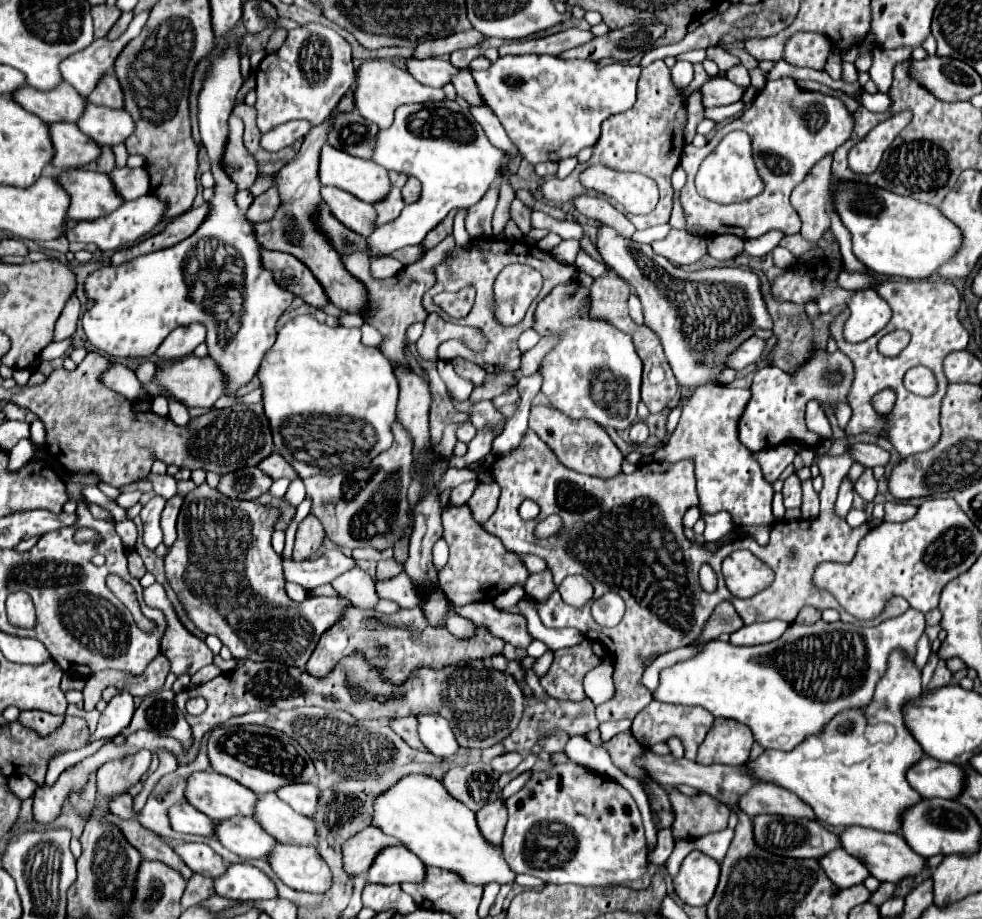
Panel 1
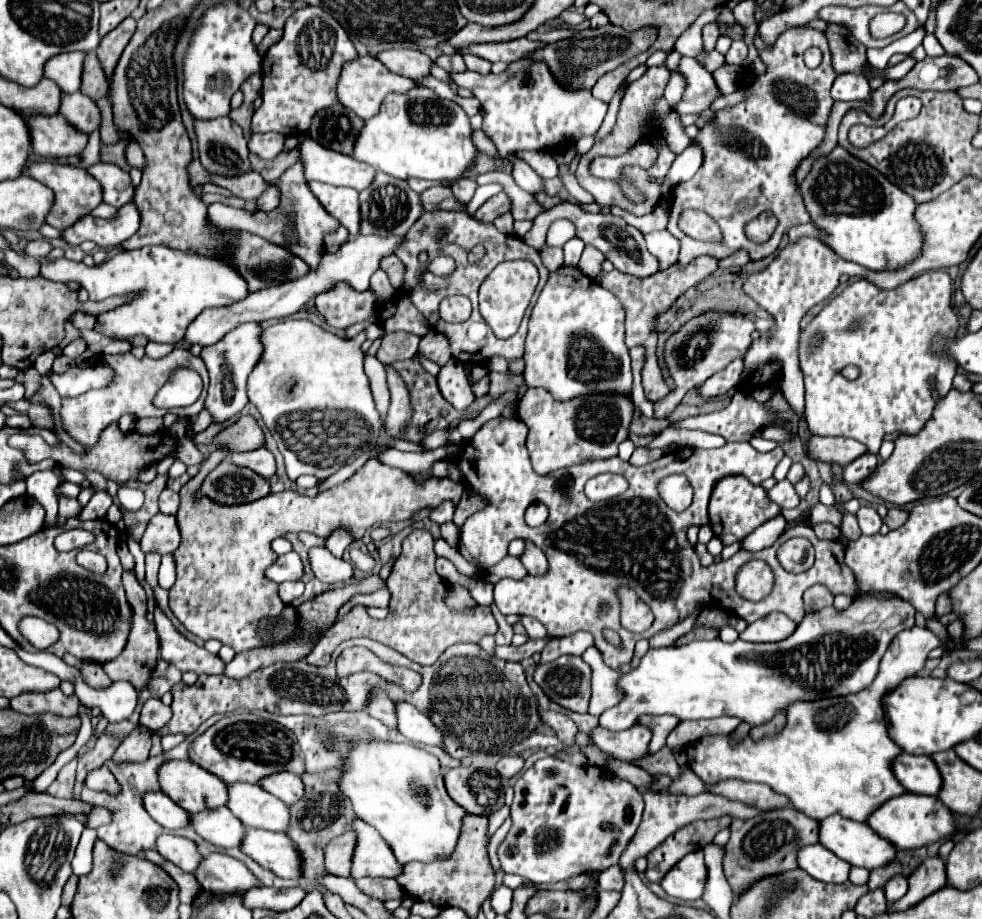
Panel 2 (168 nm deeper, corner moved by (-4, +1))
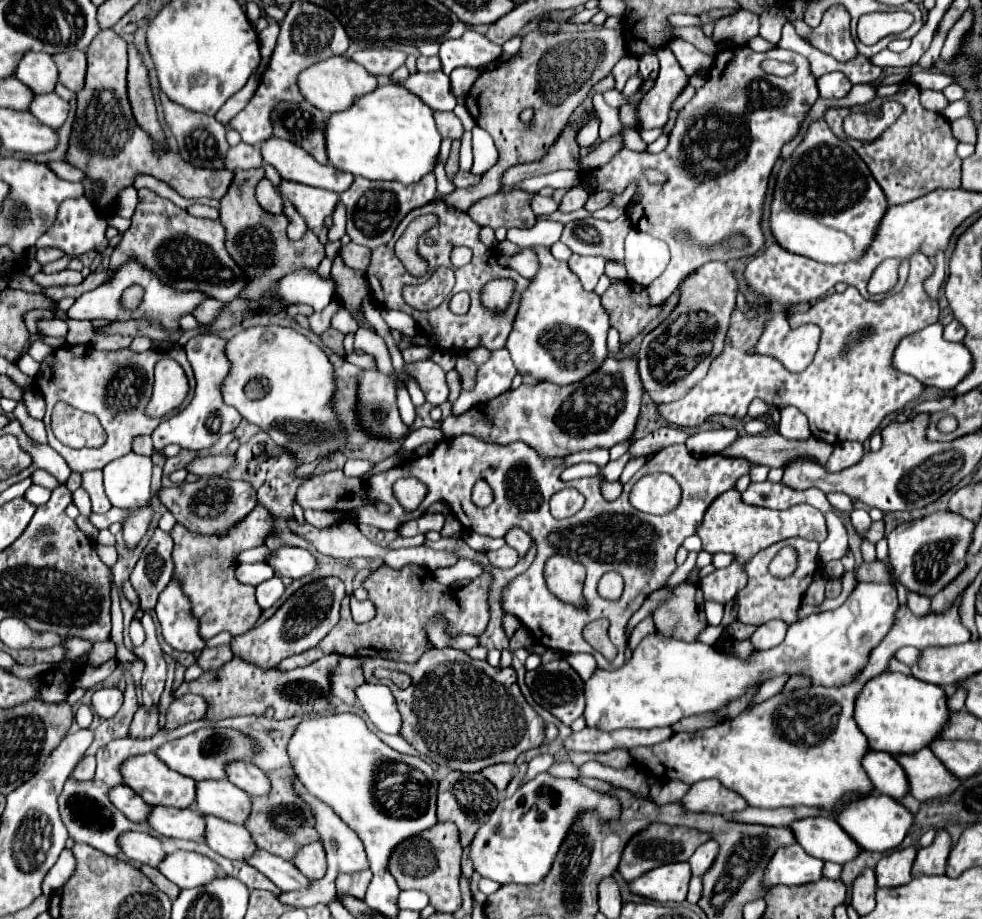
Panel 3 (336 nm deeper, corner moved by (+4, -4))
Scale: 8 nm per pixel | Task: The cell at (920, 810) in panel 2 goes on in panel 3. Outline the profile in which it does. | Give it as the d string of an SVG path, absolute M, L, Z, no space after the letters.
M872 794L868 798L854 800L848 808L842 810L838 818L838 824L848 832L848 836L854 838L862 846L862 850L870 850L870 852L888 852L898 848L906 838L906 834L910 832L912 822L914 822L914 814L894 798L884 794Z

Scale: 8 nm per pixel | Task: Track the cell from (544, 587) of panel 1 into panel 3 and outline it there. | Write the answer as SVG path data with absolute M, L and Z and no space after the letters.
M512 528L512 530L504 536L504 540L506 540L508 546L512 546L512 548L518 552L520 558L524 558L526 552L530 550L530 546L532 546L532 540L530 540L530 538L524 534L524 530L520 530L520 528Z

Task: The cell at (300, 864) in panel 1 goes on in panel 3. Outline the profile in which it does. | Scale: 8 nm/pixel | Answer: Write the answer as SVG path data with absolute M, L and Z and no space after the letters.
M206 816L206 822L208 822L206 844L224 858L246 862L258 850L252 834L244 826L236 826L232 822L224 822L212 816Z

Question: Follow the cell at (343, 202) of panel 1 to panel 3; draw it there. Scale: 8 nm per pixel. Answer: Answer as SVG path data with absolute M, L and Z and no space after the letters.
M282 182L280 192L284 198L294 202L294 206L300 210L300 214L306 218L308 228L312 230L322 230L326 226L326 218L332 216L336 210L336 204L340 196L330 190L306 186L300 182Z

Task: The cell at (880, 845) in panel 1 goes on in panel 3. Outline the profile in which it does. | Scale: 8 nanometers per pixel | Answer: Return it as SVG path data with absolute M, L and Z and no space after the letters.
M826 816L804 818L800 822L792 822L790 828L796 834L798 844L810 856L816 856L820 860L848 864L862 852L862 848L852 838L848 838L840 824Z

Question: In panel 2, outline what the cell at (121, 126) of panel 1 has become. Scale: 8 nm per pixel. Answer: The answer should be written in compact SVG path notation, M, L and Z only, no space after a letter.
M66 93L60 103L60 115L82 133L90 133L100 127L100 111L94 101L82 93Z

